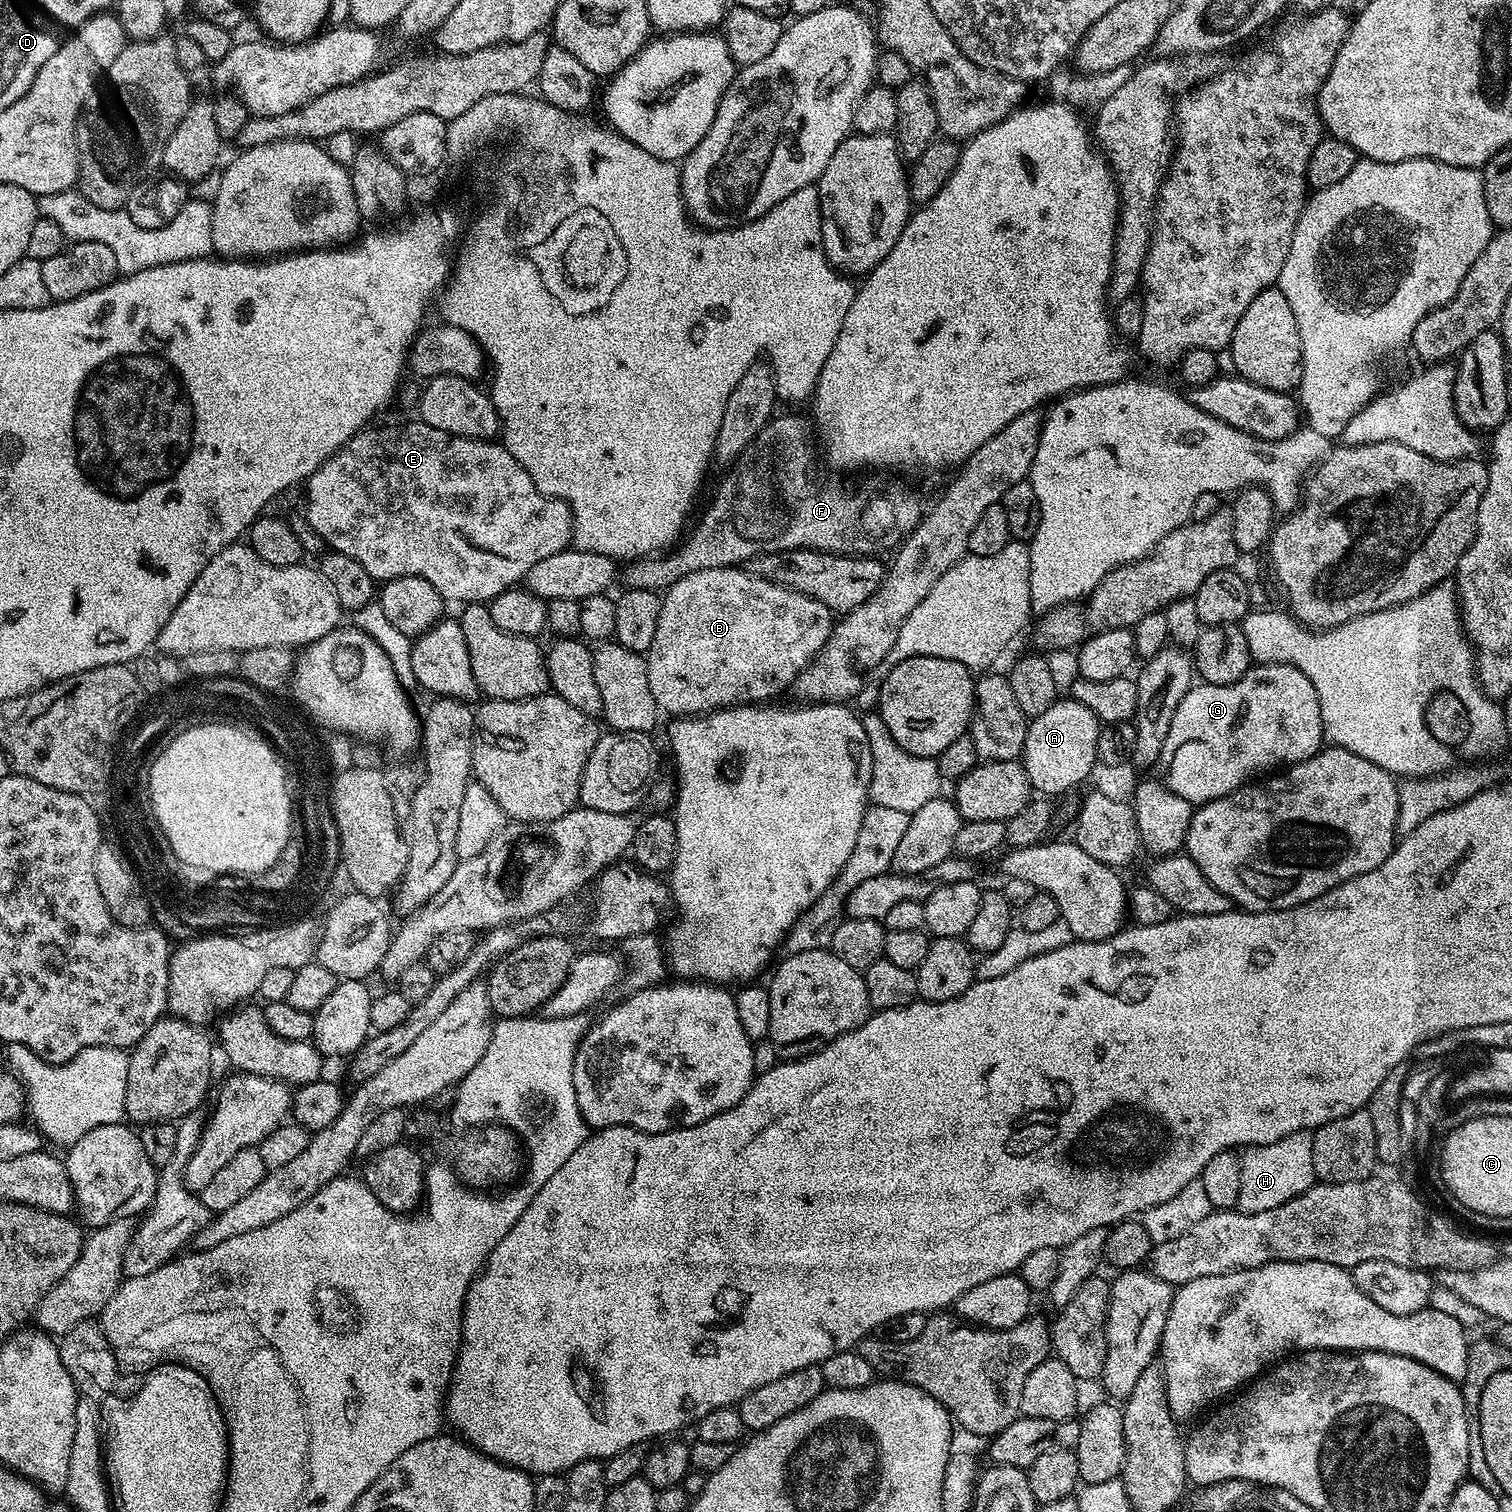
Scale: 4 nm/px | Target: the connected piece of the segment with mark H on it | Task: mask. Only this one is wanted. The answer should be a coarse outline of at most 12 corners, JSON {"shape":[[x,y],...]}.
{"shape":[[1312,1137],[1243,1149],[1236,1208],[1258,1214],[1317,1183]]}

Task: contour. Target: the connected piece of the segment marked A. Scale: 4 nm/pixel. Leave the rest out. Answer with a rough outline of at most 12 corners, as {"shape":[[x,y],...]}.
{"shape":[[1057,698],[1031,717],[1022,763],[1048,798],[1097,767],[1102,721]]}

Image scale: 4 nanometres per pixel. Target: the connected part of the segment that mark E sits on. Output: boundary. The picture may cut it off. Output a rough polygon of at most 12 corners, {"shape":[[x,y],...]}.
{"shape":[[369,426],[306,519],[376,582],[515,588],[572,511],[503,443]]}

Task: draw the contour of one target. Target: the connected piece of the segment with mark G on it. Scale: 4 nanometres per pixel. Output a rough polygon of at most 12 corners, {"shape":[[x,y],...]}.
{"shape":[[1256,664],[1178,702],[1158,768],[1199,806],[1321,751],[1314,682]]}

